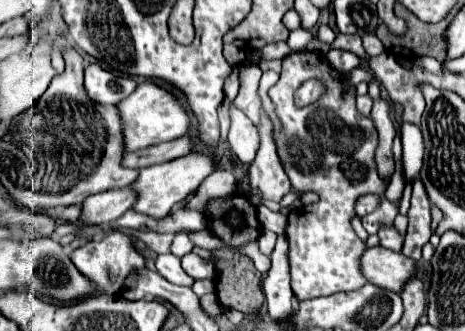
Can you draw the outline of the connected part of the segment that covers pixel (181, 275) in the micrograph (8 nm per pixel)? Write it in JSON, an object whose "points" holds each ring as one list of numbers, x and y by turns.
{"points":[[158,254,158,258,156,258,156,268,158,268,158,272,160,272,168,282,172,282,172,284,187,287,192,287,192,284,194,284,194,278,190,278,190,276,182,270,178,256]]}

